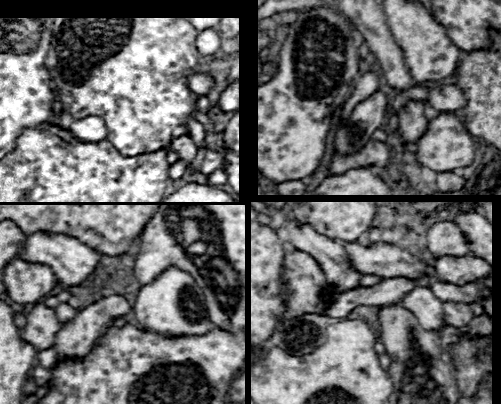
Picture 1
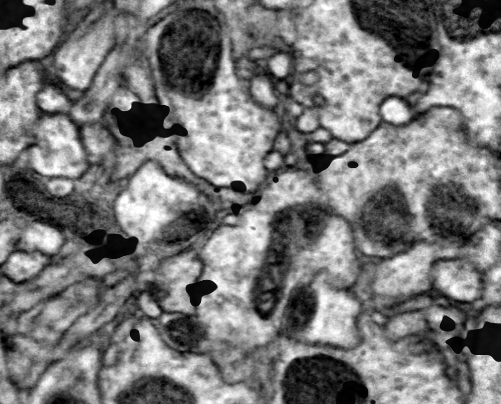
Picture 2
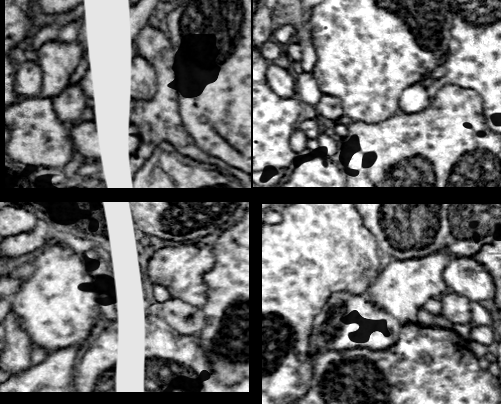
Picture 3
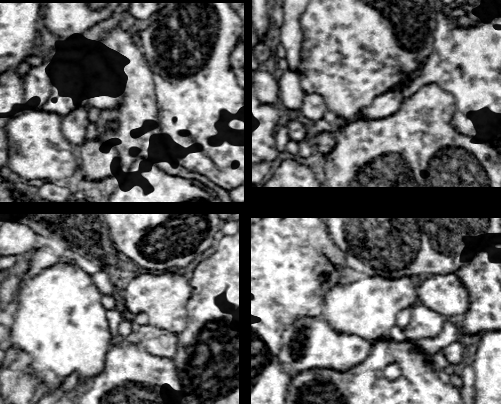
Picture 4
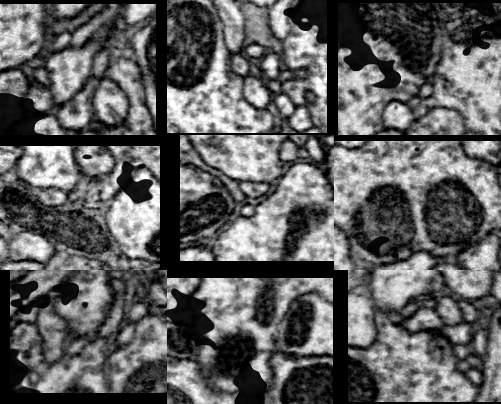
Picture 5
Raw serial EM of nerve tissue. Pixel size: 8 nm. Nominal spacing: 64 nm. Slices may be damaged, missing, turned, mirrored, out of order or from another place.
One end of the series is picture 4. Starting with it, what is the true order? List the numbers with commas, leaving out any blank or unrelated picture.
4, 3, 5, 2, 1

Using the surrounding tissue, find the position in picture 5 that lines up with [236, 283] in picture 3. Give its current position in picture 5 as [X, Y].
[219, 307]

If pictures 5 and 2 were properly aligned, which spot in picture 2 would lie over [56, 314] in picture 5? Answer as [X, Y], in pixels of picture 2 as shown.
[47, 325]

